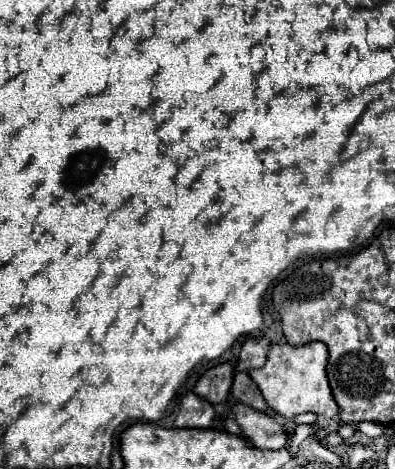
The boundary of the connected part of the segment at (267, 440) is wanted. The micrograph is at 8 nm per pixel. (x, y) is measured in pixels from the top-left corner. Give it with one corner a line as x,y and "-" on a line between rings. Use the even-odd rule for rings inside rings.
233,404
231,406
233,418
245,432
245,436
257,446
257,448
269,448
269,450
279,450
287,442
285,430
267,414
253,410
251,406
245,404

